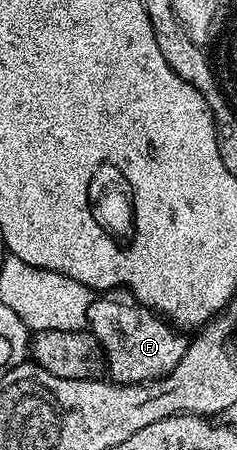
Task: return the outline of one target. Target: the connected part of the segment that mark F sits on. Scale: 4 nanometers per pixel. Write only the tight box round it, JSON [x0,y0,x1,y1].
[87,295,189,385]

